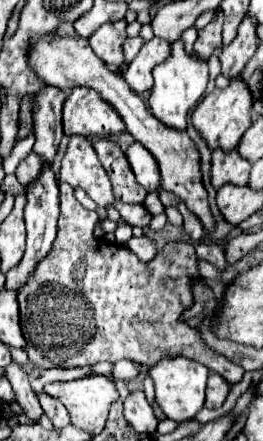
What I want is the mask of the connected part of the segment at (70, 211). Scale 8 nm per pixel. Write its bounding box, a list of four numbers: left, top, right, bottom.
[18,184,244,384]

